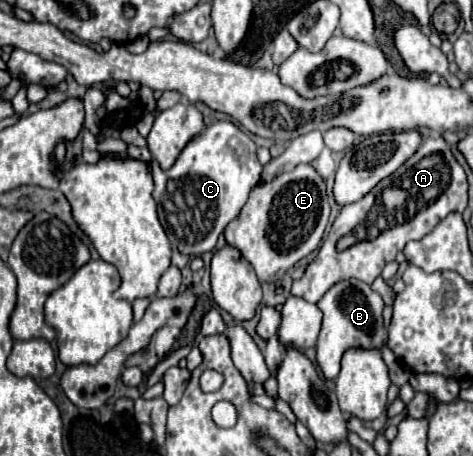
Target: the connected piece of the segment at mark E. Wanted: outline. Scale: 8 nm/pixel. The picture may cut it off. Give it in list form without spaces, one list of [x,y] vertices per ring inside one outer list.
[[[299,165],[271,183],[257,185],[249,193],[239,217],[227,225],[223,235],[227,245],[235,247],[241,259],[255,269],[259,281],[279,281],[289,267],[319,247],[329,213],[325,181],[311,165]]]

